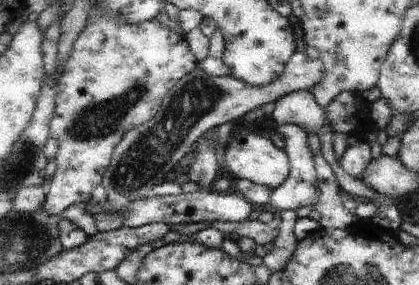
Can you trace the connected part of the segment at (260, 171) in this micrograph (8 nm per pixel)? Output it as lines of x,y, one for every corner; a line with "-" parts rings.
243,131
245,136
234,140
225,151
225,165
237,179
250,179
255,183
267,186
275,191
281,187
291,175
291,162
286,150
277,148
272,140
254,132

